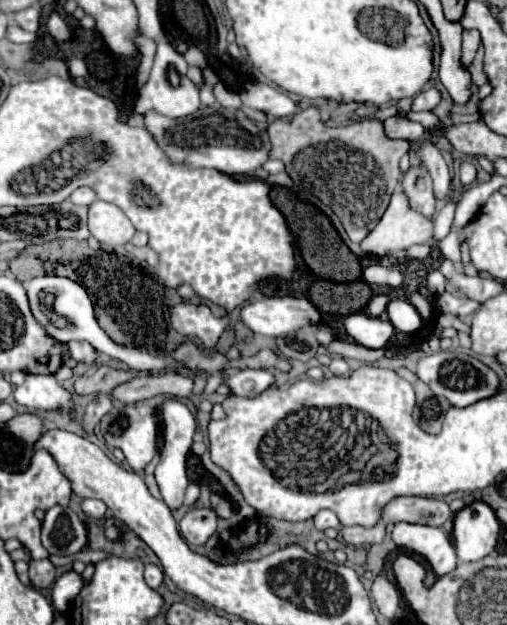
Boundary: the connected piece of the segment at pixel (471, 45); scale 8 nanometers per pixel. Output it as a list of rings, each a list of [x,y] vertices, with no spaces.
[[[464,29],[462,33],[462,66],[464,68],[470,66],[478,46],[480,46],[480,32],[476,29]]]

